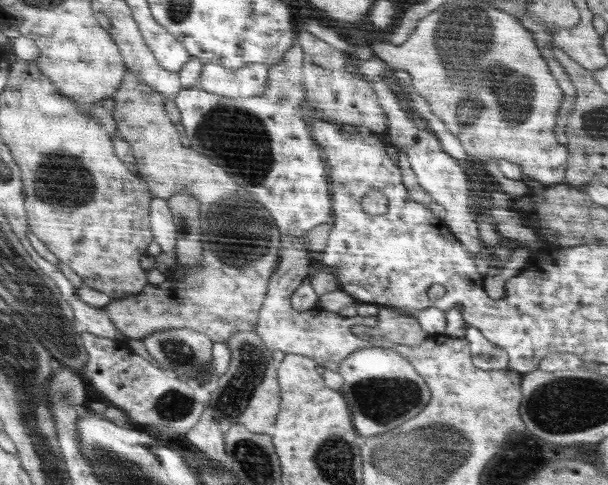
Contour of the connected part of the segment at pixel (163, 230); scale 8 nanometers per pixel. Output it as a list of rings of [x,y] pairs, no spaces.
[[[156,198],[152,201],[151,222],[154,226],[155,241],[162,248],[162,252],[173,254],[178,241],[178,227],[167,199]]]

